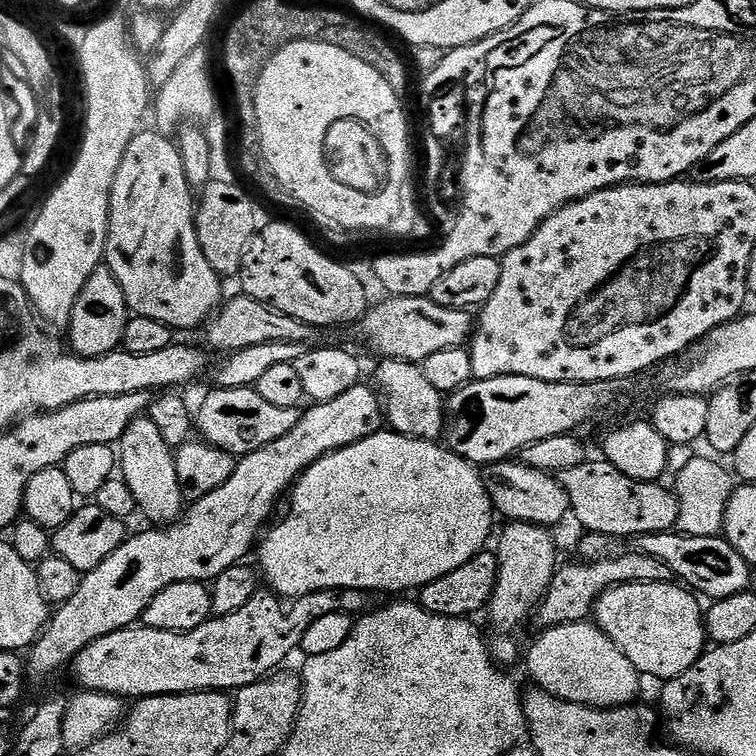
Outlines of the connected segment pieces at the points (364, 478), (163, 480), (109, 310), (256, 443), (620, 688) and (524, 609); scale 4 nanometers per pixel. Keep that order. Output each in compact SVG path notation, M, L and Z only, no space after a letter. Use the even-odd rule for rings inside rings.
M381 430L370 438L362 438L336 452L327 452L322 459L314 462L300 475L291 489L292 513L288 516L288 524L280 524L272 533L269 531L263 537L260 548L260 564L262 576L273 584L275 591L284 598L308 596L311 592L326 592L329 590L343 590L357 588L360 592L404 592L407 588L419 590L424 585L442 578L442 574L450 574L450 570L458 570L458 566L470 562L479 552L485 551L488 535L492 532L492 516L494 509L492 499L484 485L481 473L473 465L457 456L455 452L439 443L430 440L412 440L409 436L401 436L399 432Z
M146 414L139 416L120 439L118 445L118 468L126 486L130 486L130 494L134 494L136 507L152 519L156 526L167 526L181 515L186 501L180 491L178 470L174 450L166 446L158 426Z
M107 266L96 268L86 286L82 286L82 294L78 294L78 302L74 302L72 317L66 325L66 332L72 339L71 351L78 356L105 356L117 351L124 343L129 319L130 309L122 294L122 286L118 286Z
M255 387L251 388L217 388L205 398L194 412L194 428L199 439L205 444L230 453L231 456L249 456L254 450L262 450L262 446L270 446L270 442L278 442L282 434L290 434L294 426L298 426L302 415L300 408L283 408L266 402Z
M595 623L563 624L543 629L539 634L541 636L533 642L528 652L528 672L539 691L549 692L567 704L586 704L589 708L622 708L639 697L636 695L642 683L640 673L630 658L626 658L626 654L622 654L622 650L618 650L618 646L614 646L614 642L610 642L607 634L596 627Z
M517 520L507 525L508 529L500 536L500 548L498 547L498 582L494 586L492 600L488 603L486 616L492 619L492 624L504 637L501 640L491 641L490 651L497 661L512 660L516 656L516 644L508 635L516 632L539 608L544 600L544 595L552 584L552 579L558 567L556 560L556 540L551 536L549 529L543 524L533 524L530 520Z

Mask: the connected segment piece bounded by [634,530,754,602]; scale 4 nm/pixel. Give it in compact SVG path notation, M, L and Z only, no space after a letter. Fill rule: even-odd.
M679 530L659 532L635 537L634 548L650 558L658 558L658 562L666 562L673 577L681 585L687 586L701 597L709 596L709 601L712 602L734 598L734 594L742 594L753 587L753 565L748 564L746 558L742 558L742 554L738 554L738 550L734 550L734 546L730 546L723 535L686 536Z

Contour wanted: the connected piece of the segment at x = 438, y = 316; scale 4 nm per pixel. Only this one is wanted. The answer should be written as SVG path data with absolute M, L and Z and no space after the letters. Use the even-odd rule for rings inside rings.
M388 296L365 311L358 327L364 340L381 357L389 360L423 362L438 350L463 348L474 331L474 320L467 311L438 306L428 296Z

